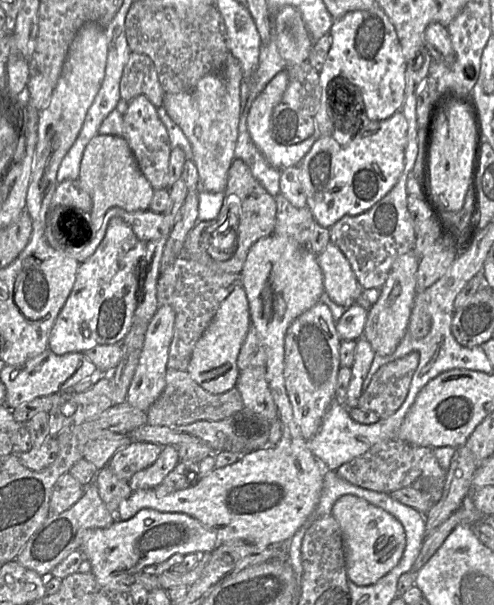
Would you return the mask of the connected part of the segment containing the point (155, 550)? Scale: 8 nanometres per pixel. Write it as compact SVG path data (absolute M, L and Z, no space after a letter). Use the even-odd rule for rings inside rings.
M141 509L128 520L116 520L106 528L89 529L82 539L80 550L84 559L90 563L90 572L97 582L106 588L131 585L134 577L145 567L166 561L172 555L180 553L212 552L219 545L216 533L197 519L179 512L160 512L155 509Z

